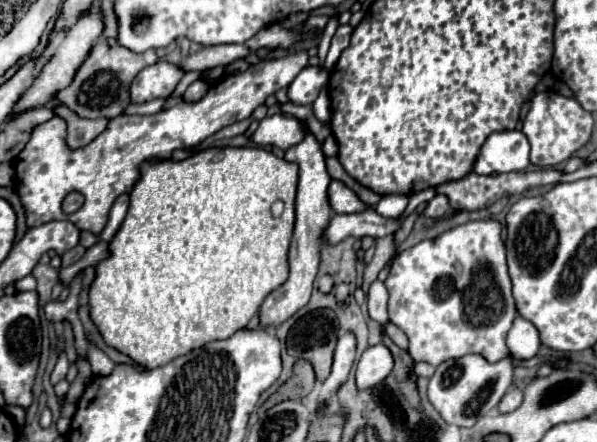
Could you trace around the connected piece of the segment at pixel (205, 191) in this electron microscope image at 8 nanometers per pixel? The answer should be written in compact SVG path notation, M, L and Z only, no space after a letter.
M208 147L188 159L148 159L140 165L140 179L130 191L128 213L108 245L108 257L94 265L96 277L88 289L90 319L96 325L106 345L128 355L144 369L156 369L172 359L190 353L192 349L204 347L210 341L228 339L236 331L244 329L248 321L258 313L258 307L274 289L288 279L288 247L294 229L294 197L298 185L298 165L288 163L262 147Z

